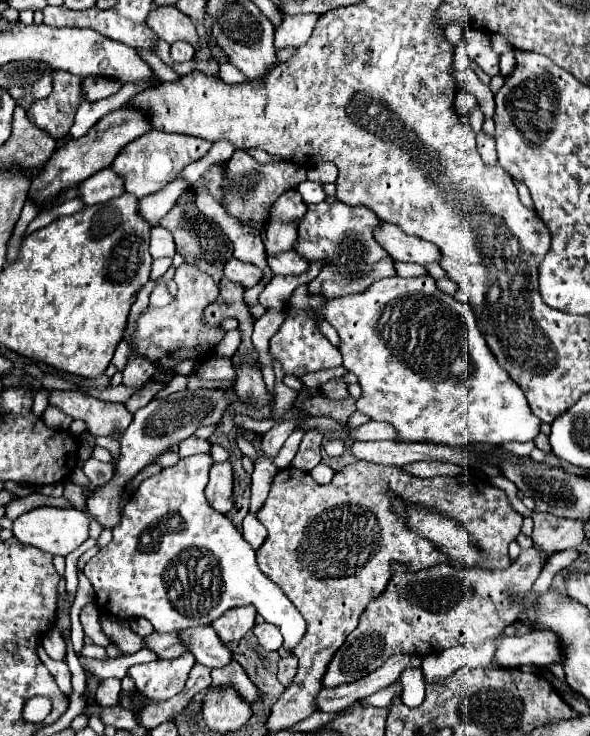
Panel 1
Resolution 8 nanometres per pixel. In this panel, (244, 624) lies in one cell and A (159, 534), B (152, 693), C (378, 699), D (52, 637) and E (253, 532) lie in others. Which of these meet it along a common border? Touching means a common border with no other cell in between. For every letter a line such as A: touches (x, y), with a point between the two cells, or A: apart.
A: touches (235, 607)
B: apart
C: apart
D: apart
E: apart

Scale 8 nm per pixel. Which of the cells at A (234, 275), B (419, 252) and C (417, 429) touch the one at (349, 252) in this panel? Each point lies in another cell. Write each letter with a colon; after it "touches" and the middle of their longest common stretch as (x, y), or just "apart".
A: apart
B: touches (381, 243)
C: touches (370, 286)

